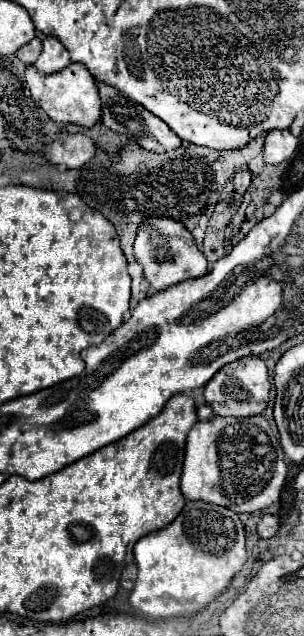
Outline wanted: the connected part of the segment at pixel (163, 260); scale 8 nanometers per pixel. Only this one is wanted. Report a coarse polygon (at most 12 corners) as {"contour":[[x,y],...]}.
{"contour":[[167,217],[139,227],[135,257],[157,291],[207,273],[193,235]]}

